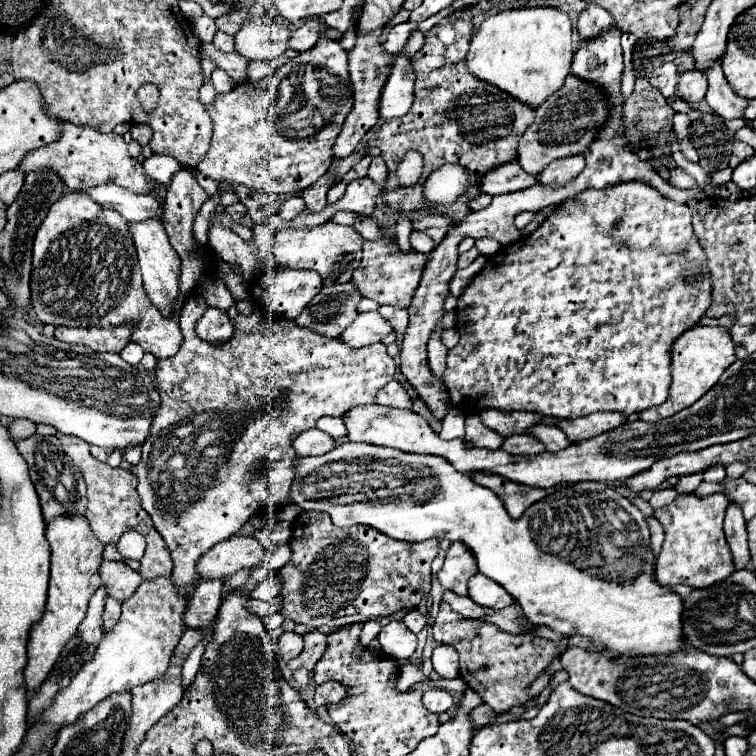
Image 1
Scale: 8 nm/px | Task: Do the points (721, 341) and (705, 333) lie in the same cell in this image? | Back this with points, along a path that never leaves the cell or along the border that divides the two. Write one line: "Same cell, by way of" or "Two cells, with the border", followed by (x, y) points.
Same cell, by way of (713, 336)

